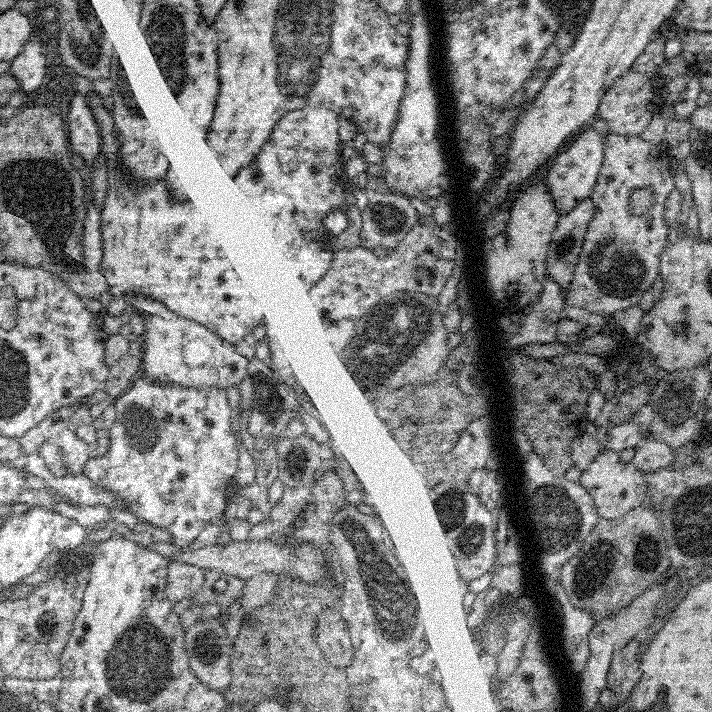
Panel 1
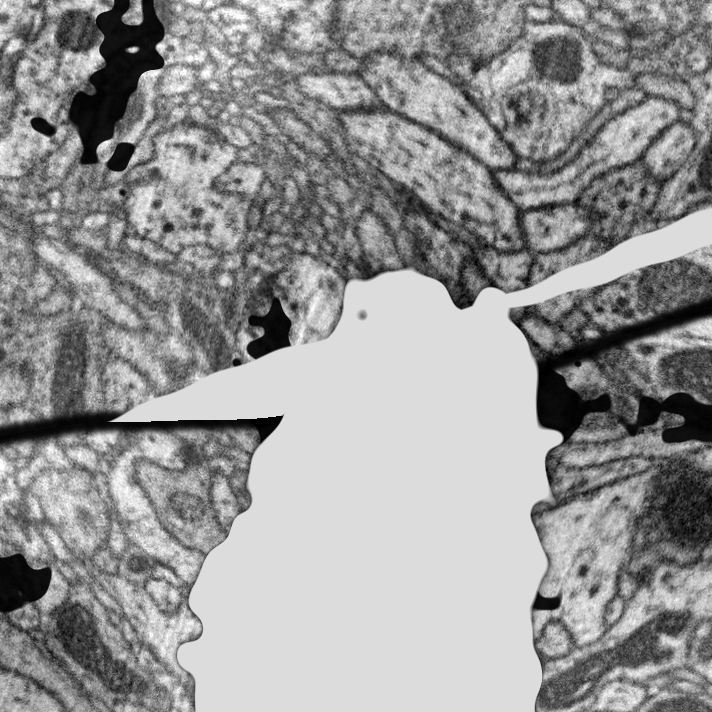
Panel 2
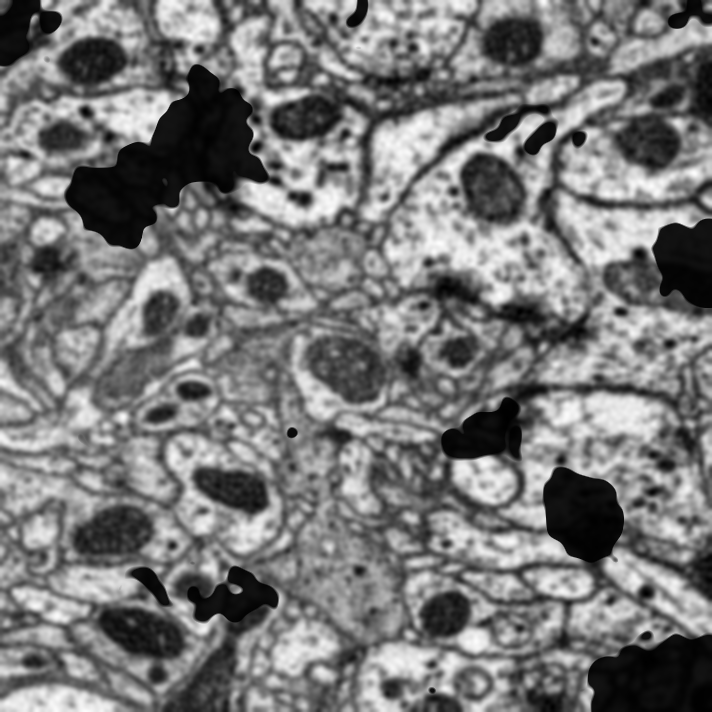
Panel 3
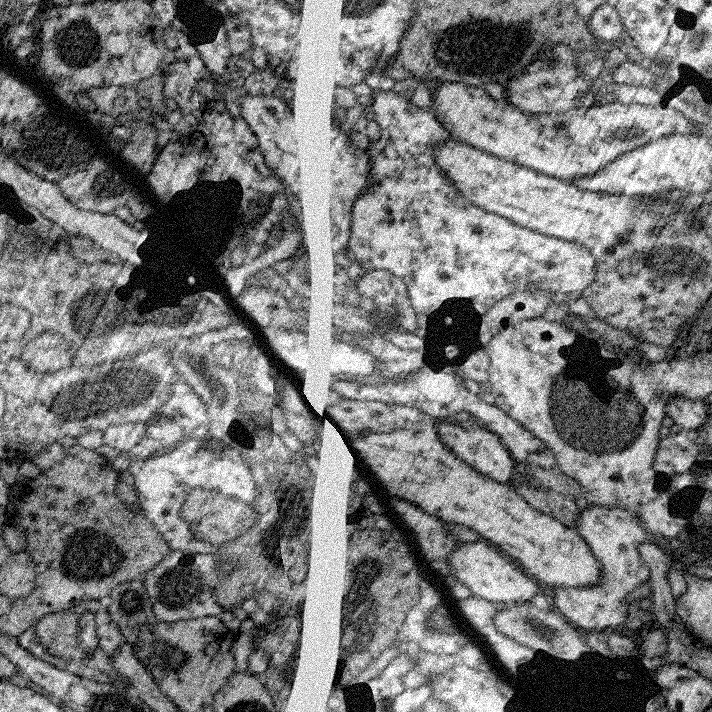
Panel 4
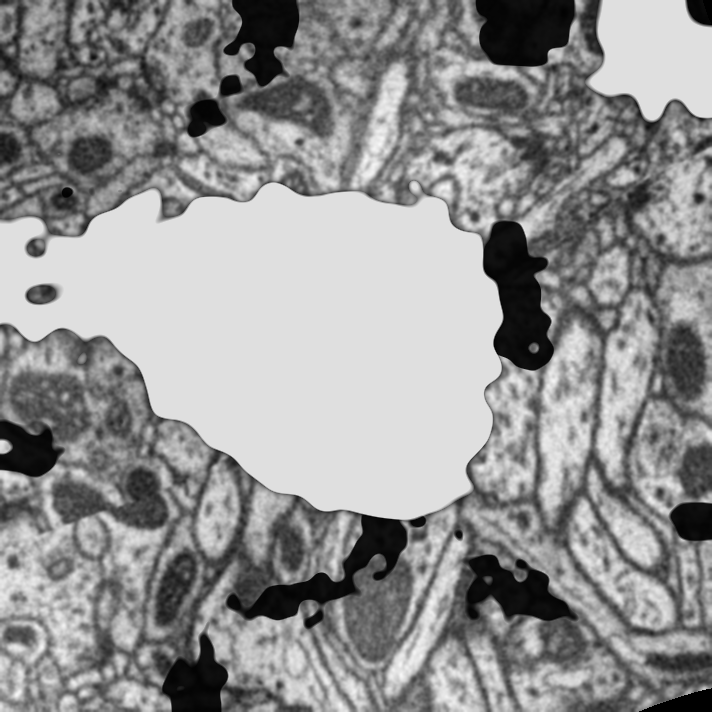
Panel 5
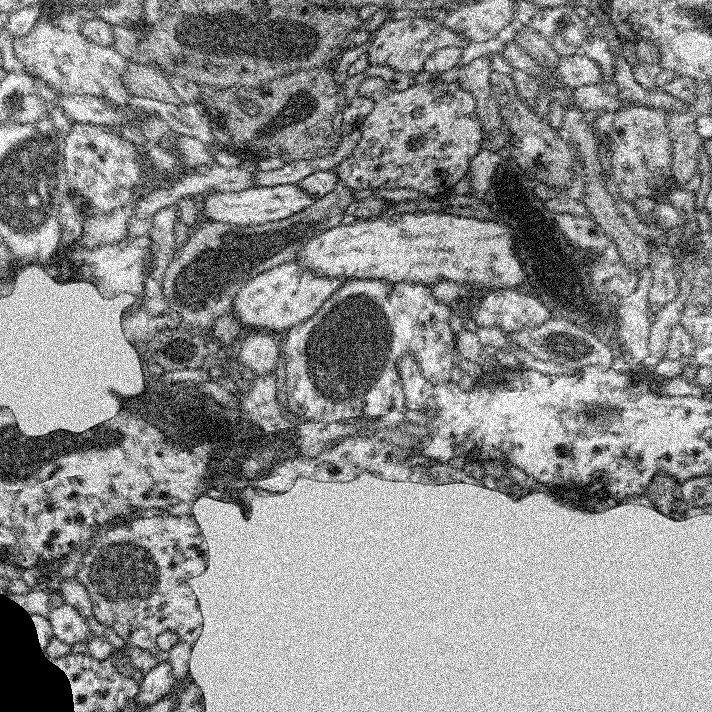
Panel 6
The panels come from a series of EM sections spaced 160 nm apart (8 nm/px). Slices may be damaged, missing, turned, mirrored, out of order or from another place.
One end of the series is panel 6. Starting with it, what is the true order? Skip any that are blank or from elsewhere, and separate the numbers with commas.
6, 2, 5, 4, 1, 3

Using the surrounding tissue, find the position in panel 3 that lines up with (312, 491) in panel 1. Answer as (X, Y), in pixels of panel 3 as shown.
(231, 299)

